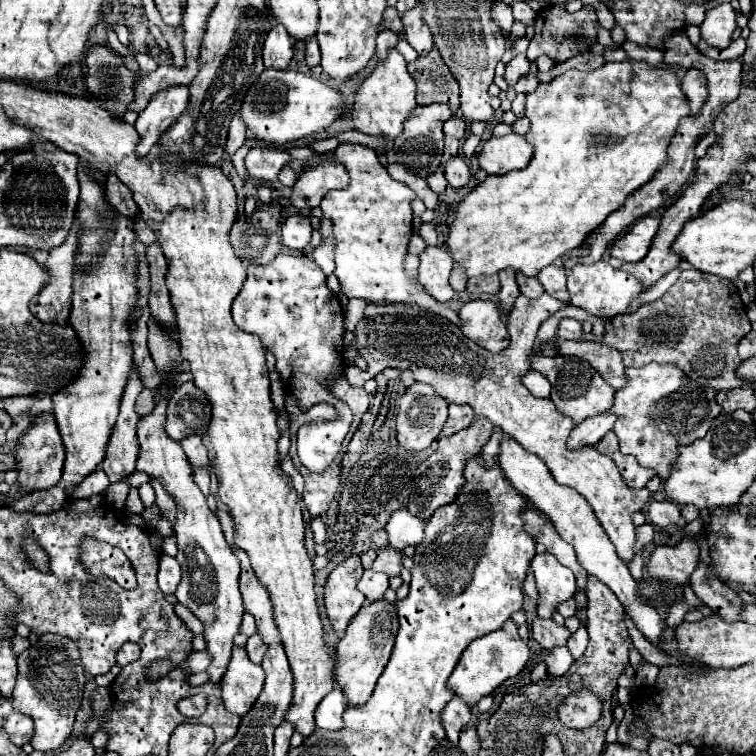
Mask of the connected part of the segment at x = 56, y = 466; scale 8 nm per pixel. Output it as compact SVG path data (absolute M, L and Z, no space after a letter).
M53 415L37 417L33 425L27 429L27 435L19 441L19 449L17 449L17 469L19 469L21 487L33 491L33 489L49 489L57 485L61 479L63 459L65 459L65 449Z

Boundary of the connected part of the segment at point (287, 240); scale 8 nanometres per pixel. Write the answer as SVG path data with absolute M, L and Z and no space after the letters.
M289 215L281 221L281 243L287 249L301 251L311 241L311 221L305 215Z

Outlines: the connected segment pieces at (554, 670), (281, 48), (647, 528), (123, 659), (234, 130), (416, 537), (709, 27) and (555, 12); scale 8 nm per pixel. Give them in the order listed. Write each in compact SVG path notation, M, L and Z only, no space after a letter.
M555 647L545 657L545 663L547 663L547 671L551 675L565 675L565 671L573 663L573 657L571 657L571 653L569 653L567 647Z
M277 23L265 37L263 61L267 69L285 69L293 57L293 39L287 29Z
M644 524L636 528L637 541L635 544L635 551L641 551L645 545L654 537L654 527L652 524Z
M125 643L125 645L117 651L117 663L119 663L121 667L125 667L125 665L137 661L137 659L139 659L139 653L141 653L141 647L139 647L137 643Z
M237 115L237 117L231 121L229 139L227 139L227 153L233 155L233 153L245 143L245 137L247 137L247 125L245 125L245 121Z
M399 509L391 515L385 531L393 547L405 549L407 545L417 545L425 539L425 521L411 515L409 509Z
M721 3L707 11L705 21L701 23L701 39L709 39L715 47L729 47L735 29L737 21L731 3Z
M559 5L545 7L543 11L537 13L537 19L535 19L535 33L533 33L529 49L527 49L529 61L535 61L539 55L549 55L557 63L573 57L575 55L575 39L583 41L585 47L589 47L595 41L595 25L597 25L597 17L595 17L593 7L583 7L577 13L569 13L567 9L563 9Z

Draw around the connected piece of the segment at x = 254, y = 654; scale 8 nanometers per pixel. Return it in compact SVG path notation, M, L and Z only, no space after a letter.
M255 633L255 635L249 637L245 649L247 649L247 655L249 655L249 659L251 659L253 663L261 663L263 653L267 651L267 643L263 641L263 637L261 637L259 633Z

